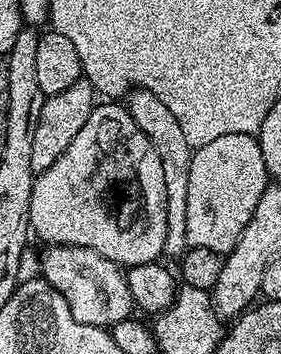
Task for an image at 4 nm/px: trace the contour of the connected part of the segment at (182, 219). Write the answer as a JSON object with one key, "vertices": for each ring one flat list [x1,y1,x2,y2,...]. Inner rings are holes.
{"vertices":[[139,87,129,92,129,99,128,110,132,121,136,121,136,125,140,125,140,129,144,133,144,137,148,137,148,141,152,141,152,149,156,149,156,153,160,157,161,169,164,172,164,197,166,198,166,220,168,221,165,254,181,257,185,255,188,246,186,241,188,237,188,173,192,169,194,151,188,145,188,137,184,137,184,133,180,130,180,121,176,121,176,117,172,117,168,105,164,105,164,101,160,101,160,97,156,97,156,93]]}

